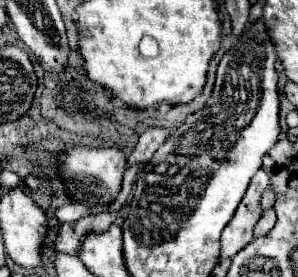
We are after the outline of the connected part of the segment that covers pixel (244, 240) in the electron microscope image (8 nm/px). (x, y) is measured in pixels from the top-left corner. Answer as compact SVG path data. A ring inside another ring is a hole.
M264 168L258 170L258 174L254 174L242 202L238 204L238 210L236 210L234 218L228 222L228 226L222 232L220 258L232 258L244 246L248 246L252 242L252 238L254 238L252 230L254 230L258 218L262 216L260 196L262 196L264 188L268 186L268 182L270 182L270 176Z

